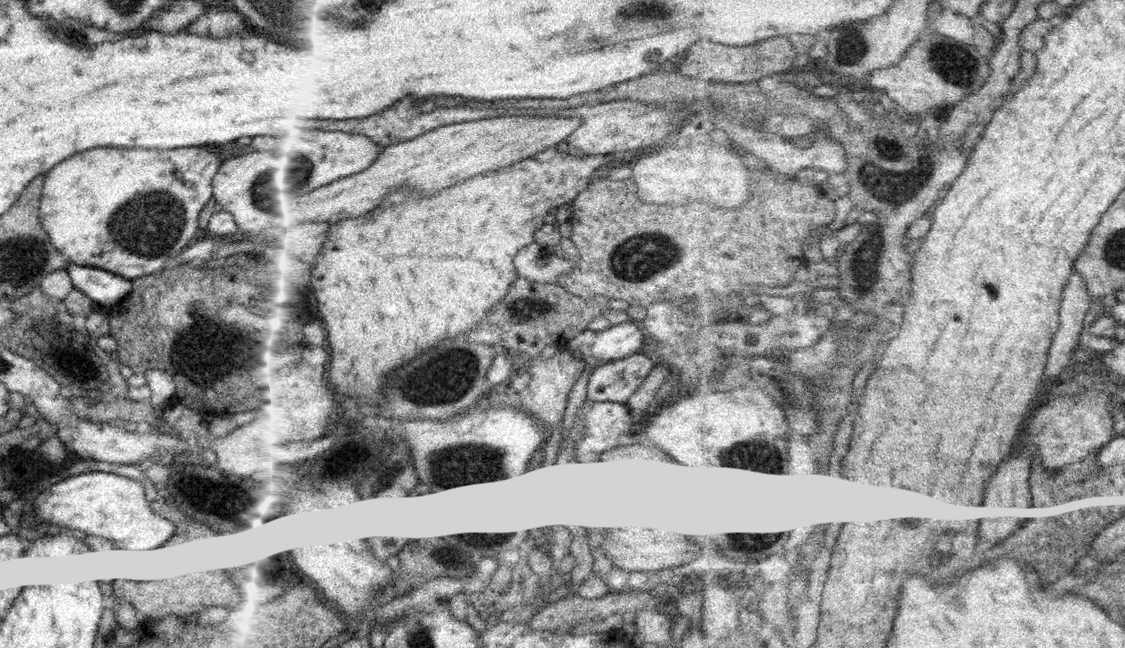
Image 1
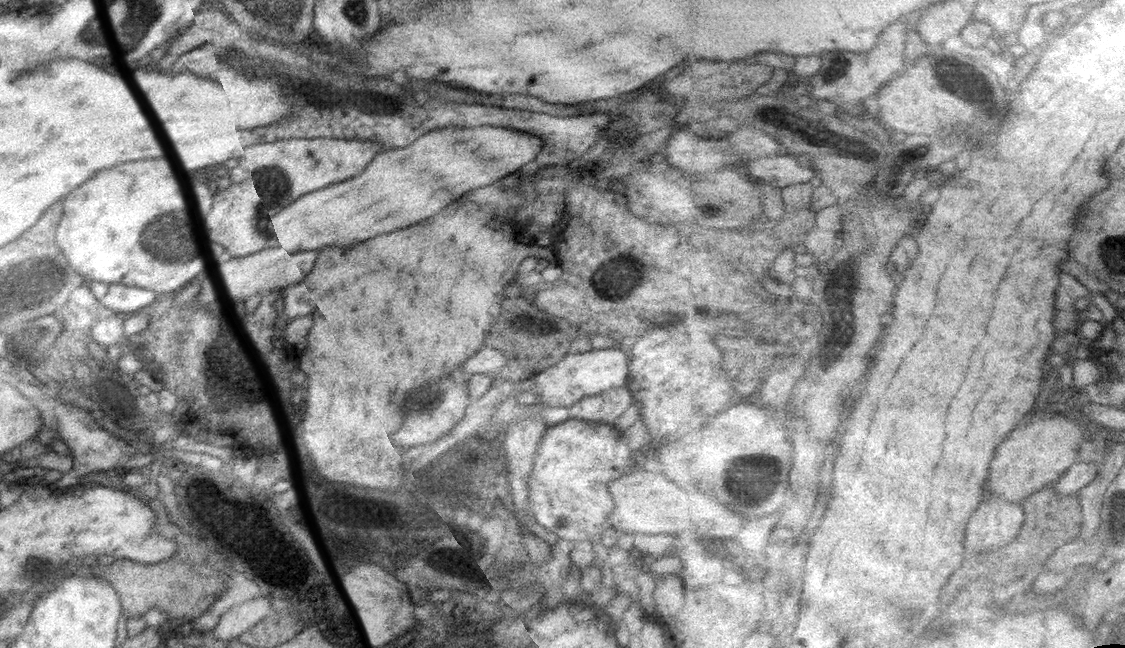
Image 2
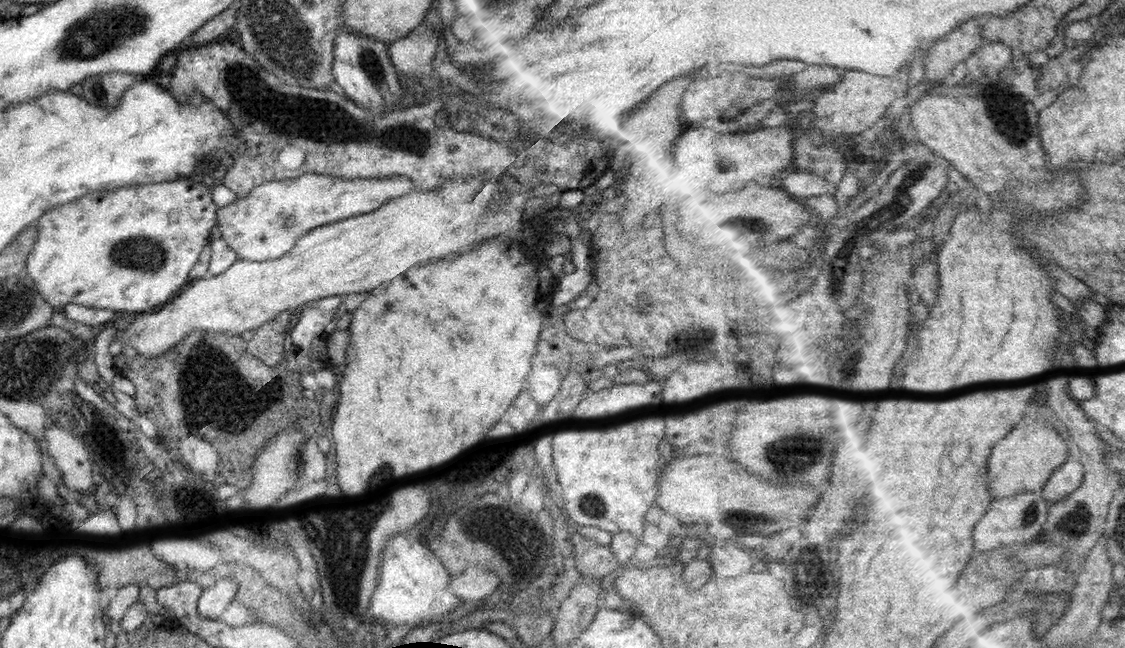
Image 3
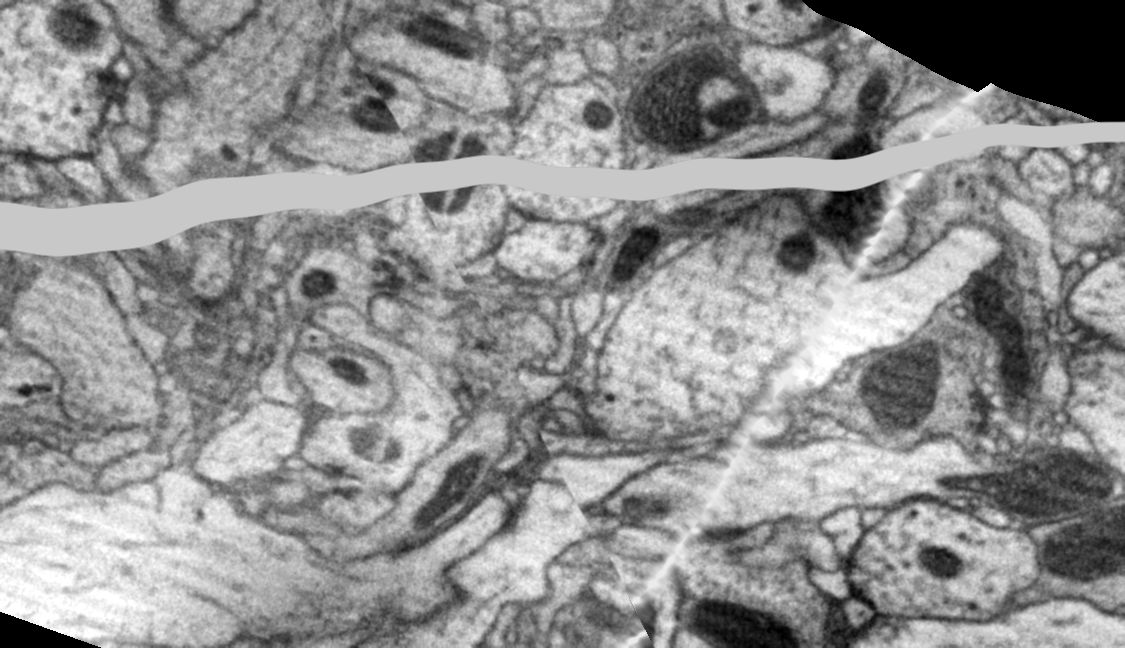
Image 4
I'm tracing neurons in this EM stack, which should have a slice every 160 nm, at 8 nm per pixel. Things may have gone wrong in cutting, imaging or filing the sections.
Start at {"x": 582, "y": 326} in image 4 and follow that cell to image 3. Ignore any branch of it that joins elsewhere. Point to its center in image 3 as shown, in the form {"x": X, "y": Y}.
{"x": 543, "y": 384}

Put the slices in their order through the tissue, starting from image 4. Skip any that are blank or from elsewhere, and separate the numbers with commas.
4, 3, 2, 1

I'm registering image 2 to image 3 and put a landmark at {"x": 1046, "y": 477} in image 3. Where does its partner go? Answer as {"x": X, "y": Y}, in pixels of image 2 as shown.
{"x": 1032, "y": 497}

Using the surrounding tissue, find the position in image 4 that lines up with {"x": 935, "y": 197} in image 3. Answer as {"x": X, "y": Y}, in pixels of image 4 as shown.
{"x": 183, "y": 354}

